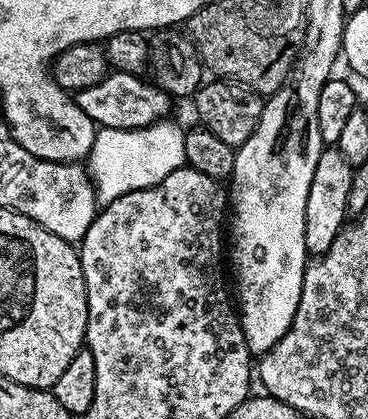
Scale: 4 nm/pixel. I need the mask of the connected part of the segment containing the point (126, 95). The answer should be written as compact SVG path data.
M107 73L92 88L84 88L73 95L74 103L94 121L95 127L116 128L117 130L139 130L151 126L153 122L163 121L172 105L169 94L163 92L153 81L136 74Z

